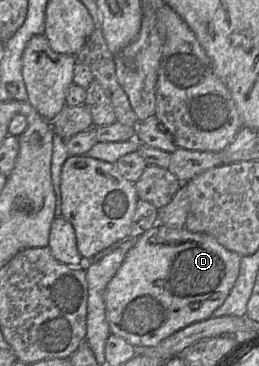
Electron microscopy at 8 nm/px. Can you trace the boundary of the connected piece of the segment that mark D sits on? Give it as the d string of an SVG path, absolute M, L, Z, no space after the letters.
M156 224L135 240L106 287L104 300L111 334L123 338L136 349L155 348L173 333L212 317L233 288L241 259L240 254L228 250L209 234Z

